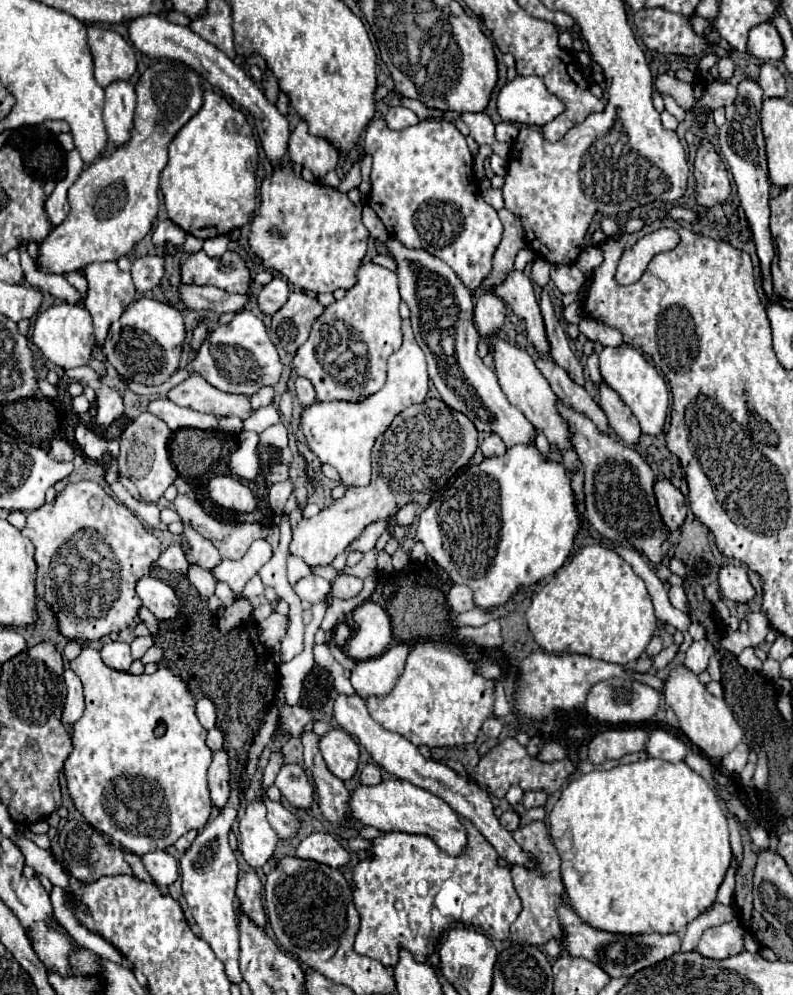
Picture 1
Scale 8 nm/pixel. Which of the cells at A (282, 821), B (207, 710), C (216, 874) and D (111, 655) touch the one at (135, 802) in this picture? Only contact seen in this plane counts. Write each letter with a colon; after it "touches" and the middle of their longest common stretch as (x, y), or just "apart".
A: apart
B: touches (198, 717)
C: touches (204, 825)
D: touches (110, 666)

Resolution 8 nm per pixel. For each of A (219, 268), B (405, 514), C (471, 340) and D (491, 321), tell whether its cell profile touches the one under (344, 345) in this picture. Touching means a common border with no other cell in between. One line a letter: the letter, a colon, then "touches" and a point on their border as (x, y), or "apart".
A: apart
B: apart
C: touches (399, 287)
D: apart

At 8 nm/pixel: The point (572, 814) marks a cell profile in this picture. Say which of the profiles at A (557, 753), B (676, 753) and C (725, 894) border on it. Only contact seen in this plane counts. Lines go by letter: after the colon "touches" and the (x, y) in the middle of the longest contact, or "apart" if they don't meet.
A: apart
B: touches (665, 760)
C: touches (722, 882)

